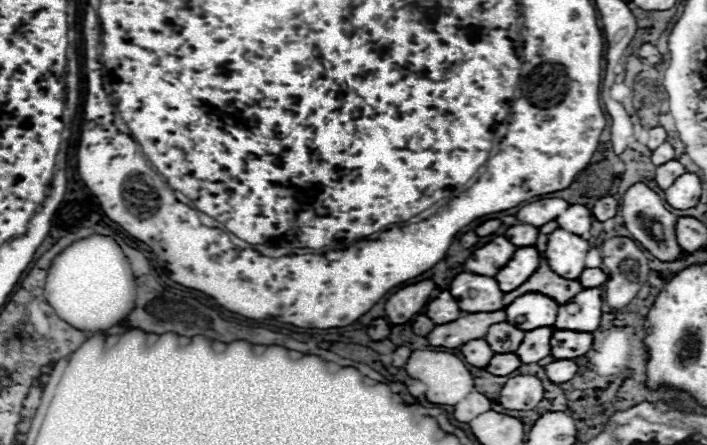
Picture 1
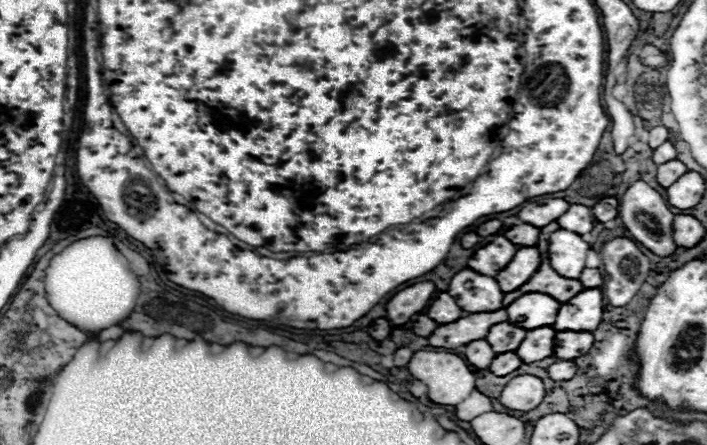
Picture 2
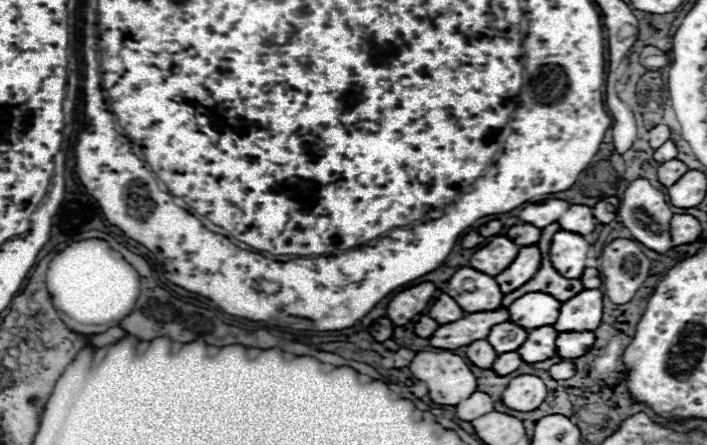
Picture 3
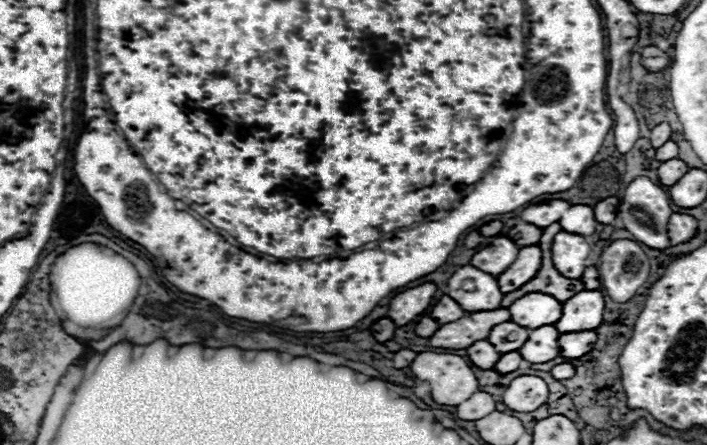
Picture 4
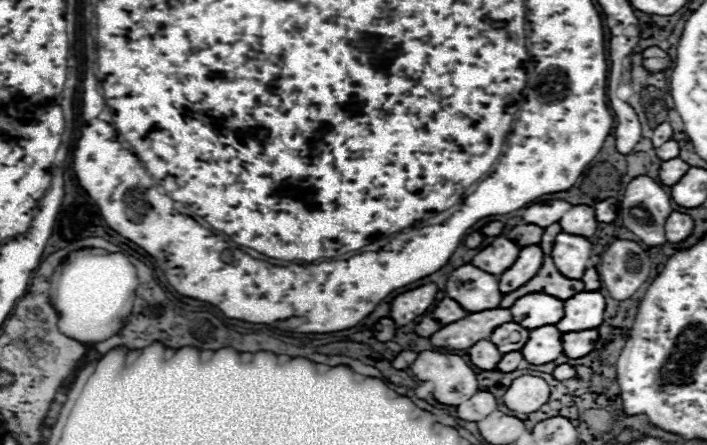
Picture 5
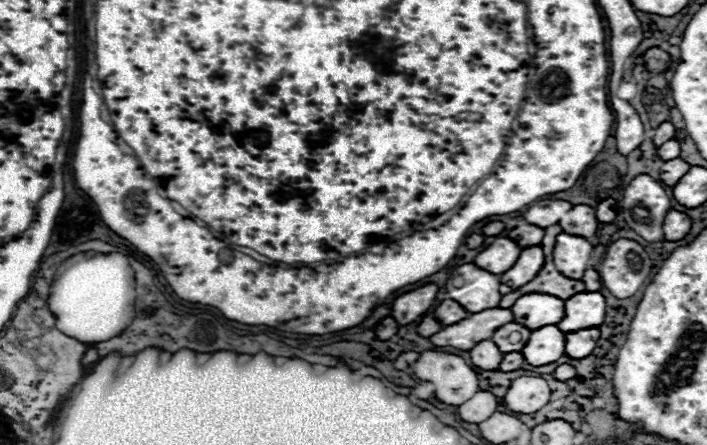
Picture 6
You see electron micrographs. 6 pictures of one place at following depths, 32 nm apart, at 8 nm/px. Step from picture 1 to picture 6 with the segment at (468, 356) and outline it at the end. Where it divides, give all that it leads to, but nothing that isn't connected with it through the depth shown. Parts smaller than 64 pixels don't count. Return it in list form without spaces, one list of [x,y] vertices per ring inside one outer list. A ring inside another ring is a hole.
[[[482,340],[470,350],[470,358],[474,366],[482,370],[498,370],[502,356],[504,354],[498,350],[498,346],[492,340]]]

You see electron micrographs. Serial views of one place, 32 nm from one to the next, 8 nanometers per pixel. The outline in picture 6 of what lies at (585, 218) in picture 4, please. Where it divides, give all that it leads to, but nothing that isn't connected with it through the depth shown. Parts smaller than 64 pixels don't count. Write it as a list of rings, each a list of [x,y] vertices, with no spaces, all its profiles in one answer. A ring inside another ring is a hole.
[[[574,206],[572,210],[568,210],[564,214],[564,218],[558,222],[562,226],[564,232],[568,234],[576,234],[576,236],[584,236],[590,238],[596,234],[598,230],[598,220],[594,216],[594,208],[590,206]]]

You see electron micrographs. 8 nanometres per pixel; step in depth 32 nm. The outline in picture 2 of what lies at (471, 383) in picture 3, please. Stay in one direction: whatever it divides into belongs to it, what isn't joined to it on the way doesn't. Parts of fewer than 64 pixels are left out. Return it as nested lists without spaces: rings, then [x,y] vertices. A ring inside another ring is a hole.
[[[418,350],[406,368],[428,386],[428,398],[436,404],[454,406],[476,388],[474,374],[456,354]]]

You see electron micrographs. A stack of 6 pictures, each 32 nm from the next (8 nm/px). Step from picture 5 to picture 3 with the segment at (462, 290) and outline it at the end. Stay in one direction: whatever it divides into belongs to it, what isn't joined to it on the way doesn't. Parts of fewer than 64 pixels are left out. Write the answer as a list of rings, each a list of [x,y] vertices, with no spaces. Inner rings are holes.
[[[470,266],[460,268],[450,278],[446,292],[466,312],[484,312],[488,308],[502,308],[502,298],[504,298],[494,276],[474,272]]]

